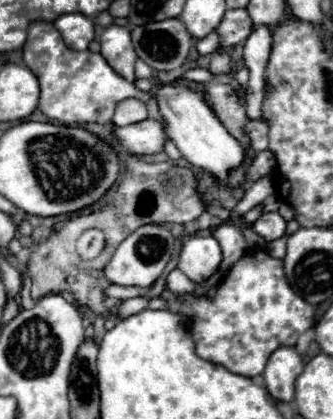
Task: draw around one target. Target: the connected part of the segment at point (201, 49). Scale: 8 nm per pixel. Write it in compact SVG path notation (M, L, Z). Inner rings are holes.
M209 33L207 37L203 37L203 39L197 43L197 53L203 57L203 55L213 53L217 47L219 47L219 39L215 39L215 33Z

